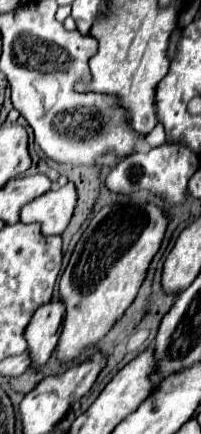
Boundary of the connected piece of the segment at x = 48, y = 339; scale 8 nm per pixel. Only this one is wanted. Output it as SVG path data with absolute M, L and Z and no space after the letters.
M51 300L37 308L35 316L31 318L29 326L25 328L25 340L27 340L27 350L33 360L29 366L31 370L41 370L43 364L51 358L61 326L63 326L63 316L65 316L65 306L61 300Z

